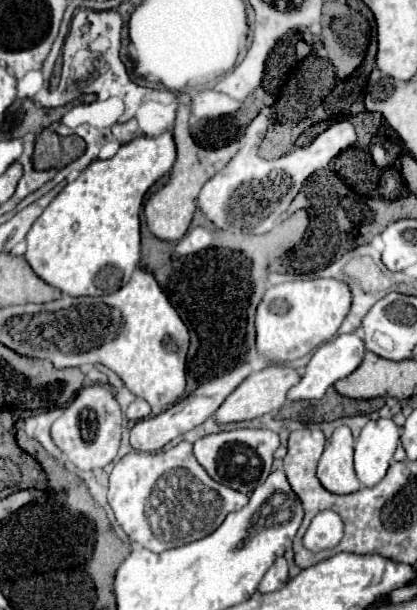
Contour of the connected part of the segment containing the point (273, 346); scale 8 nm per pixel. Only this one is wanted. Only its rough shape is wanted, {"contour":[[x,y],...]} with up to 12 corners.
{"contour":[[337,279],[271,287],[257,349],[293,361],[333,339],[353,295]]}

